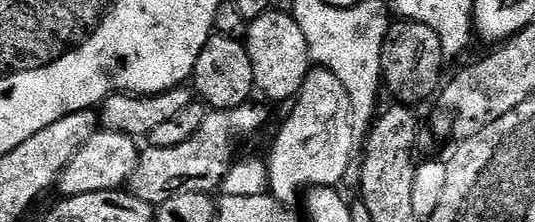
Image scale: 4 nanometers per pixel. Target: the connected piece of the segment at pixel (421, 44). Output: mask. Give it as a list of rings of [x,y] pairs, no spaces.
[[[396,20],[385,35],[385,43],[381,47],[382,84],[389,92],[403,103],[423,101],[426,97],[434,98],[440,88],[439,72],[443,69],[445,54],[441,39],[432,27],[424,23]]]

